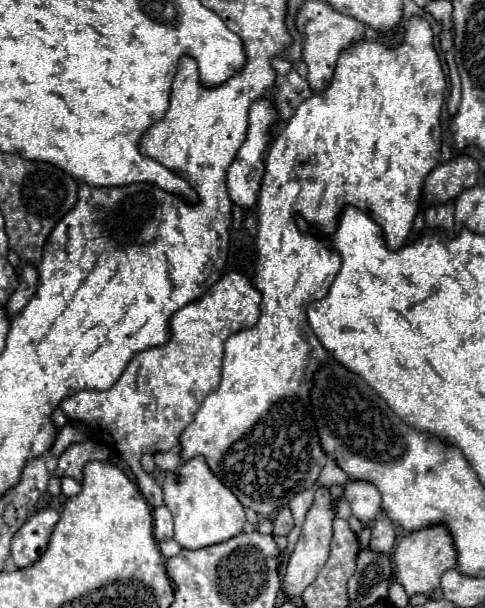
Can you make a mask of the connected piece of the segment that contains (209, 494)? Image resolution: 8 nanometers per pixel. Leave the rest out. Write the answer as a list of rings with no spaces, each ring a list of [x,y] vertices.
[[[194,456],[170,474],[164,484],[164,504],[174,516],[174,540],[186,550],[198,550],[230,540],[242,532],[246,522],[244,506],[238,498],[212,474],[204,456]]]

